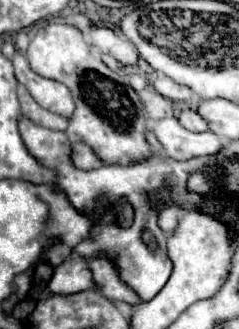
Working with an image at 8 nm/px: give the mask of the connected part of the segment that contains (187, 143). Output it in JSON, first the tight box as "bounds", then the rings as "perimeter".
{"bounds":[151,118,223,160],"perimeter":[[[177,118],[157,120],[151,130],[155,132],[165,154],[175,160],[189,160],[193,156],[213,156],[223,148],[221,140],[209,130],[199,134],[189,132],[179,124]]]}

